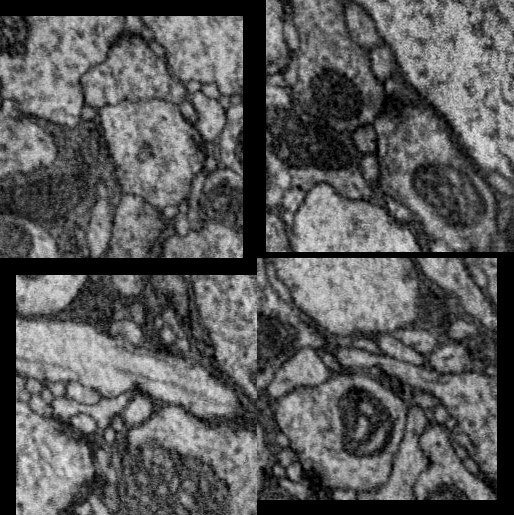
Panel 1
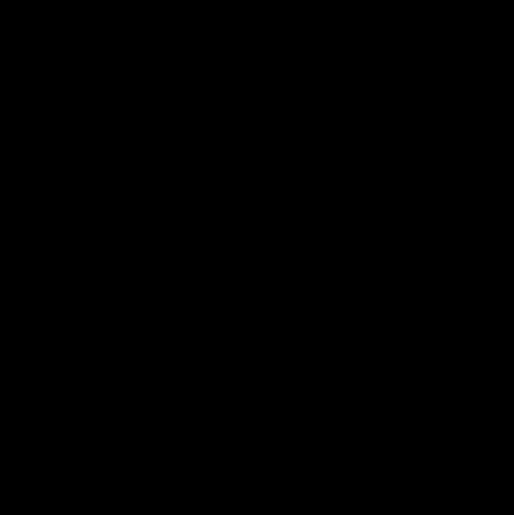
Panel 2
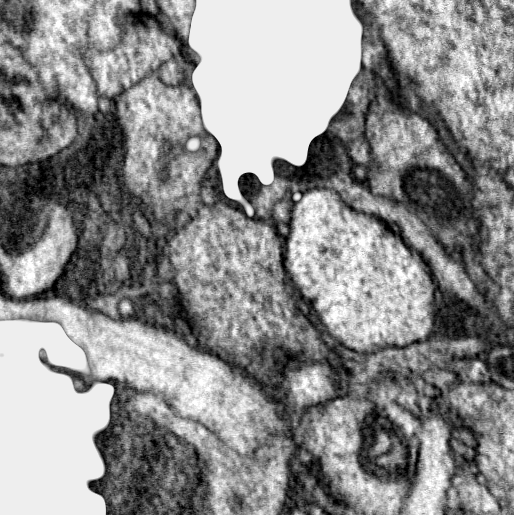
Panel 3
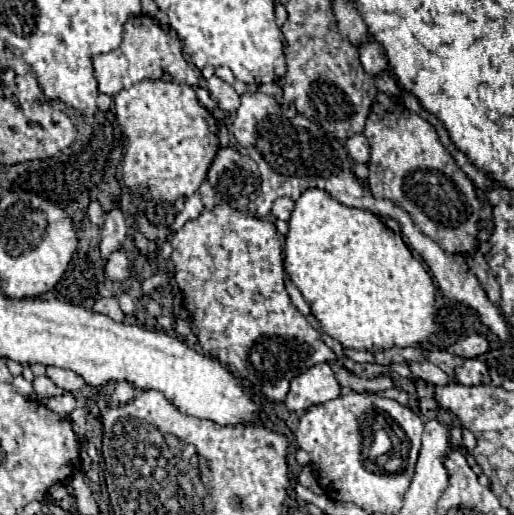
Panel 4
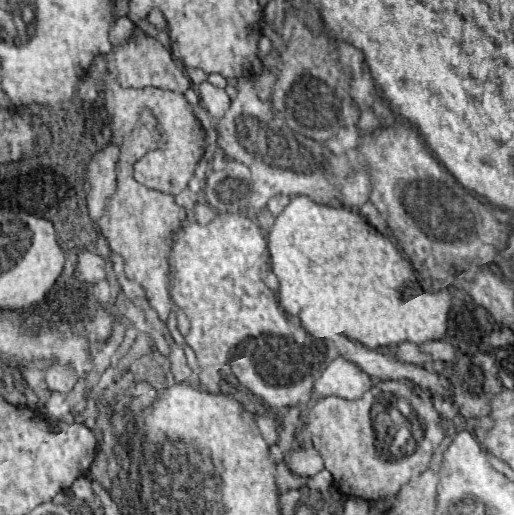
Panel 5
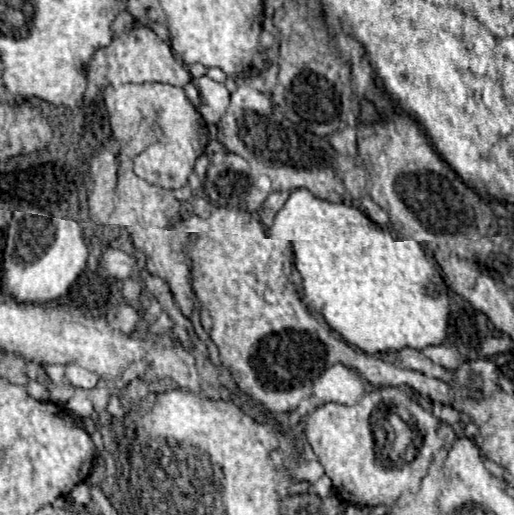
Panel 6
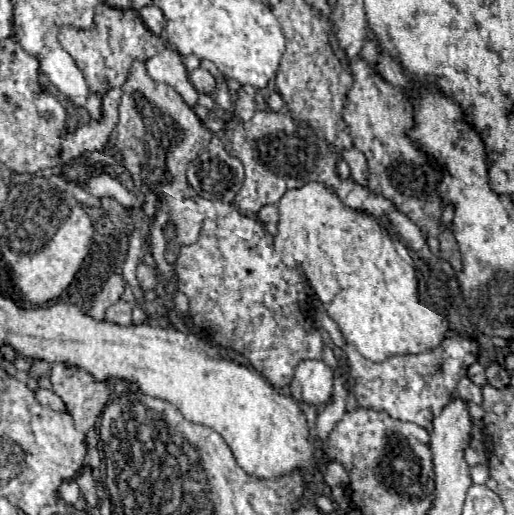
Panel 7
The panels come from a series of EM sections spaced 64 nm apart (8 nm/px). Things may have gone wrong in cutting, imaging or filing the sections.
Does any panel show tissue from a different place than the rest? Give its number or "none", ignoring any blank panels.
none

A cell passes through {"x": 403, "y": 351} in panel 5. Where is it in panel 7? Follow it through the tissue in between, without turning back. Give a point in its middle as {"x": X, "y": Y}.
{"x": 465, "y": 389}

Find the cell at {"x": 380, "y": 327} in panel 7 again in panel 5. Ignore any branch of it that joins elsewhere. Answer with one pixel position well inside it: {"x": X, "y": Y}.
{"x": 357, "y": 294}

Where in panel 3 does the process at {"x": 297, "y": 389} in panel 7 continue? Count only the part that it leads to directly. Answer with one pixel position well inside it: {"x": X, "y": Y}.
{"x": 311, "y": 385}

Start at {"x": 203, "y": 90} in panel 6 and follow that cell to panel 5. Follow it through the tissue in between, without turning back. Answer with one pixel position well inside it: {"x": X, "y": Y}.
{"x": 216, "y": 100}

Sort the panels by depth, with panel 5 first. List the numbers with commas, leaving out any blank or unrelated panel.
5, 6, 1, 4, 3, 7

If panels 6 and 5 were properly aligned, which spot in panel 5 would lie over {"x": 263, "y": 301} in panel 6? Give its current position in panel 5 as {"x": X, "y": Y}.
{"x": 239, "y": 305}

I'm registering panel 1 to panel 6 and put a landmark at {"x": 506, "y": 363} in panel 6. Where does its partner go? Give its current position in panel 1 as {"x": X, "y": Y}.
{"x": 476, "y": 346}

